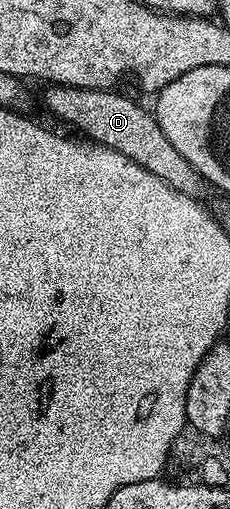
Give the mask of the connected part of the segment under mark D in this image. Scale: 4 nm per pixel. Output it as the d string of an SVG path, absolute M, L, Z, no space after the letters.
M52 84L44 89L47 89L43 93L44 107L65 124L72 125L76 134L125 155L185 195L198 198L199 192L205 189L203 176L185 159L185 155L181 155L181 151L177 151L177 147L173 147L173 143L169 143L169 139L165 139L165 131L161 131L154 112L148 106L146 109L133 98L109 89L78 89Z

